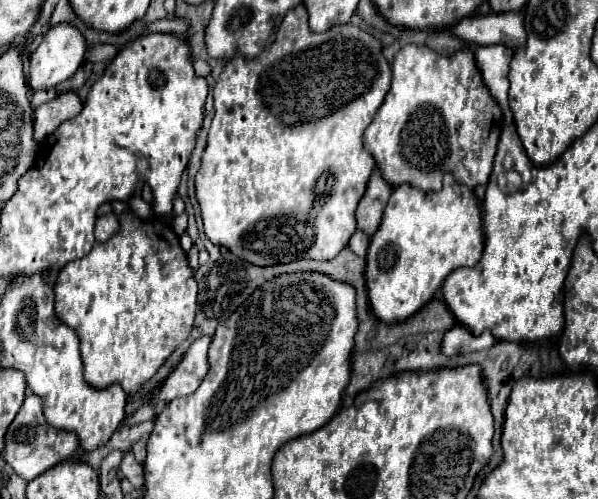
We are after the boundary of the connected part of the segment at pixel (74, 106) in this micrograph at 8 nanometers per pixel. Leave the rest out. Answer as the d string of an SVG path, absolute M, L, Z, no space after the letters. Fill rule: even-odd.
M75 92L59 94L55 100L39 106L33 114L33 138L41 142L47 134L51 134L59 122L71 120L81 112L81 100Z

